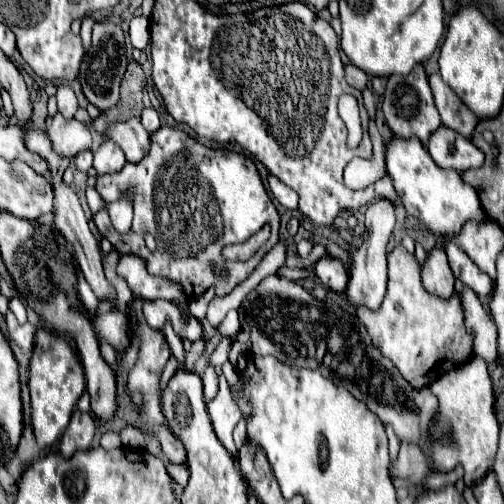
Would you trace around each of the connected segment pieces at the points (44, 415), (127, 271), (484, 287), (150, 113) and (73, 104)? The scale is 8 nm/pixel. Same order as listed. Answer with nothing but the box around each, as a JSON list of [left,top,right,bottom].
[[29,328,85,448],[117,256,191,304],[445,240,493,296],[141,108,159,132],[57,86,77,118]]

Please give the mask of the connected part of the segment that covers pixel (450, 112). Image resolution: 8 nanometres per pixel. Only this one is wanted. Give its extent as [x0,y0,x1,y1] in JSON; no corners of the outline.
[429,74,479,138]

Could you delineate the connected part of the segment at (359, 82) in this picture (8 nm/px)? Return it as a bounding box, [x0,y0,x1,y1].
[345,64,367,90]

